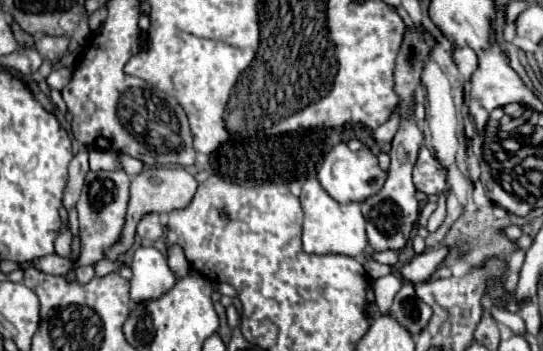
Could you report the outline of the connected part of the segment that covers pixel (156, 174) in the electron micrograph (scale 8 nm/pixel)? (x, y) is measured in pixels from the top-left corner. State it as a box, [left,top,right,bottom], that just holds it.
[105,168,197,260]

